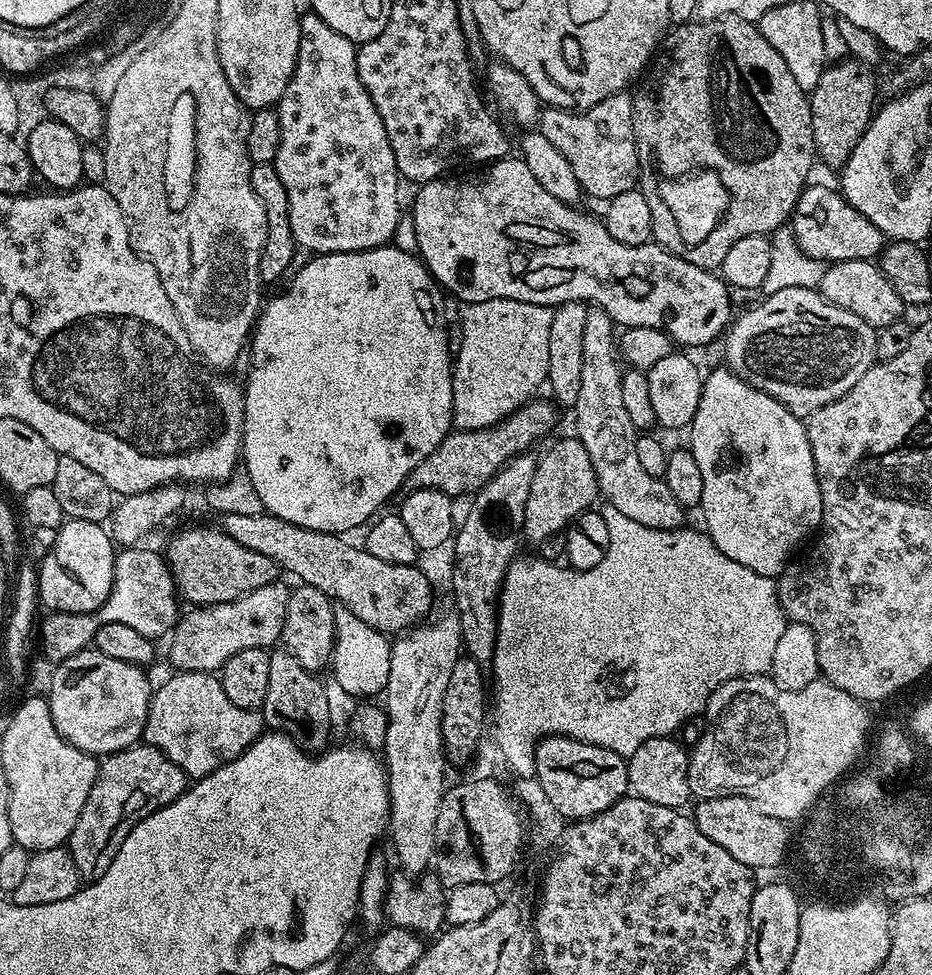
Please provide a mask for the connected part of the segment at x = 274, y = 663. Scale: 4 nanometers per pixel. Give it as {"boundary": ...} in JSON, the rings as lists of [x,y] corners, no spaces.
{"boundary":[[[276,651],[270,655],[270,678],[262,709],[264,723],[269,729],[288,736],[305,753],[319,753],[329,747],[328,735],[334,724],[334,717],[330,714],[330,692],[320,685],[319,675],[308,672],[304,666],[299,665],[294,654]]]}

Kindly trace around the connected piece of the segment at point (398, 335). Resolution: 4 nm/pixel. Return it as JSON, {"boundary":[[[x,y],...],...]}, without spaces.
{"boundary":[[[385,246],[382,248],[368,248],[364,252],[326,252],[323,254],[313,255],[312,260],[308,260],[300,269],[295,269],[296,277],[288,284],[288,289],[281,296],[276,296],[272,301],[265,303],[261,307],[255,325],[250,333],[250,352],[252,348],[252,361],[248,364],[248,384],[243,385],[244,389],[244,443],[242,445],[242,468],[246,473],[249,482],[254,486],[260,497],[263,507],[271,512],[273,516],[282,518],[286,522],[294,522],[294,526],[299,528],[309,528],[310,530],[318,530],[319,532],[331,532],[333,534],[348,534],[351,528],[367,525],[381,511],[380,507],[395,494],[396,490],[405,485],[408,476],[414,470],[414,466],[418,466],[418,462],[422,462],[426,458],[430,458],[430,454],[434,454],[434,450],[448,437],[450,429],[453,427],[452,422],[452,366],[454,363],[453,353],[448,352],[448,328],[444,325],[444,300],[442,289],[432,275],[428,273],[428,269],[411,251],[403,252],[400,248],[392,248],[393,246]]]}

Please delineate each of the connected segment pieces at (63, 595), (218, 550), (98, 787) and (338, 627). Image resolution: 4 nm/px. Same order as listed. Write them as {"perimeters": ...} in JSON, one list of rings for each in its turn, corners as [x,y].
{"perimeters":[[[[65,519],[56,541],[43,553],[39,569],[39,603],[52,612],[94,614],[106,602],[114,582],[117,549],[104,524]]],[[[188,528],[174,533],[168,540],[166,559],[177,593],[192,606],[221,604],[249,596],[262,586],[277,583],[276,575],[282,572],[266,554],[258,554],[258,550],[242,546],[242,542],[234,542],[223,530],[215,532],[212,528]]],[[[137,742],[123,752],[114,752],[99,761],[90,794],[86,794],[86,806],[78,814],[78,822],[68,835],[68,853],[78,866],[78,874],[84,884],[93,884],[110,866],[114,854],[126,842],[126,834],[150,814],[167,804],[174,803],[189,787],[189,777],[154,746]]],[[[335,603],[332,608],[336,638],[332,649],[330,670],[334,672],[335,685],[337,688],[346,690],[349,696],[357,698],[370,698],[372,694],[379,695],[389,680],[392,653],[389,639],[376,628],[367,626],[344,604]]]]}

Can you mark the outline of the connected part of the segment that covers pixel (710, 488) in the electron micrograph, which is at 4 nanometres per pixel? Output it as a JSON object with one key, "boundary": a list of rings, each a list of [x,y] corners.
{"boundary":[[[672,351],[647,371],[650,403],[654,406],[657,425],[661,429],[684,428],[692,420],[690,451],[702,469],[702,498],[698,508],[704,511],[703,527],[714,546],[718,546],[726,558],[734,558],[734,562],[742,562],[742,566],[758,574],[779,577],[793,559],[792,551],[808,535],[811,537],[824,519],[822,490],[818,486],[805,421],[782,406],[782,402],[770,398],[770,394],[735,376],[727,366],[714,369],[703,384],[699,366],[682,353]]]}

